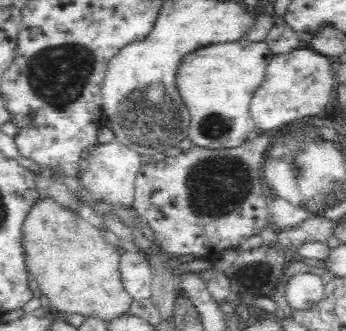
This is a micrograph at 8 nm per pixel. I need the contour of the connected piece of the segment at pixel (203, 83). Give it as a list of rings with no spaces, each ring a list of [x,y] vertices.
[[[242,40],[236,43],[212,45],[183,59],[175,82],[183,102],[190,109],[188,138],[194,145],[210,149],[228,149],[234,145],[242,145],[242,141],[246,141],[250,133],[258,131],[254,121],[246,119],[246,113],[250,99],[253,98],[256,88],[260,87],[272,57],[273,54],[266,41]]]

